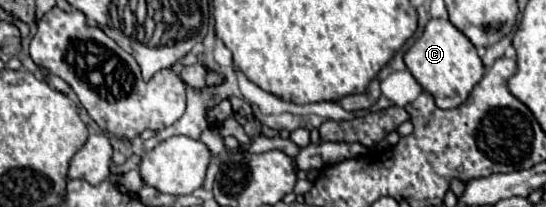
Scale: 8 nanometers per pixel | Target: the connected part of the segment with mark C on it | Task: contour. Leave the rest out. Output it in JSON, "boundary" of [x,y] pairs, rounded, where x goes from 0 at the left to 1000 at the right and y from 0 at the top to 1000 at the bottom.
{"boundary":[[[788,97],[773,174],[740,261],[740,300],[766,406],[795,473],[802,522],[842,512],[886,367],[886,309],[872,261],[872,232],[835,126],[824,116],[824,97]]]}

